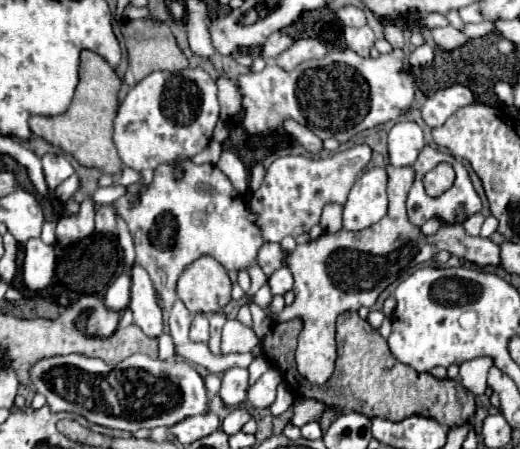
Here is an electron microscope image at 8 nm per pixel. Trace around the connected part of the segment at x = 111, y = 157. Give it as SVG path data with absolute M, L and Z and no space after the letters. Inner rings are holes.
M92 50L80 52L80 80L74 98L64 114L58 116L30 116L28 124L32 134L44 138L46 142L72 154L82 166L94 166L108 174L118 174L122 162L112 142L112 120L118 110L118 90L120 80L114 68Z

